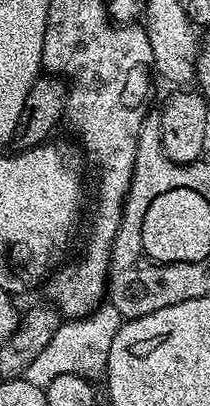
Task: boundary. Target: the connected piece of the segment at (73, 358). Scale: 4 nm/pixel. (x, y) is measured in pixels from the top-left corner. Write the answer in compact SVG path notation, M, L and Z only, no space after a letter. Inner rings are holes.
M107 302L101 304L88 316L63 321L49 345L27 368L24 378L42 389L47 388L50 382L61 374L78 374L91 380L98 379L99 375L101 377L107 371L110 345L114 342L114 335L121 328L123 321L118 310Z

